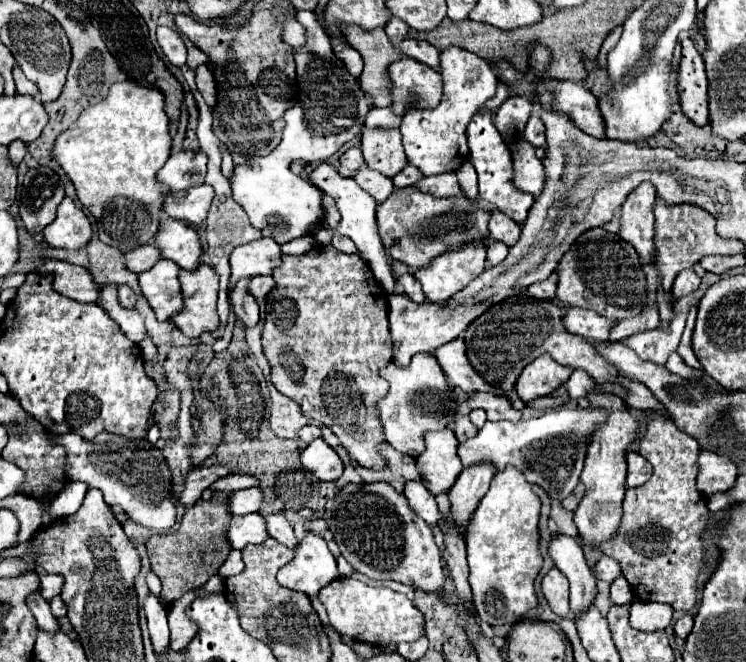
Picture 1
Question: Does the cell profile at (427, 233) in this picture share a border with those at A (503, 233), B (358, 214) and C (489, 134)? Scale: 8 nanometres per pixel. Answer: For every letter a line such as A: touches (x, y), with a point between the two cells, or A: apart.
A: touches (487, 223)
B: touches (379, 234)
C: touches (484, 202)

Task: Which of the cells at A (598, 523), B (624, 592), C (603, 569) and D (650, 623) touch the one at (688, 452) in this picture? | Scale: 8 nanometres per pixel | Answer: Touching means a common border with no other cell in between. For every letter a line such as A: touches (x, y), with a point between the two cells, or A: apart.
A: touches (620, 521)
B: touches (629, 585)
C: touches (616, 560)
D: touches (656, 601)

